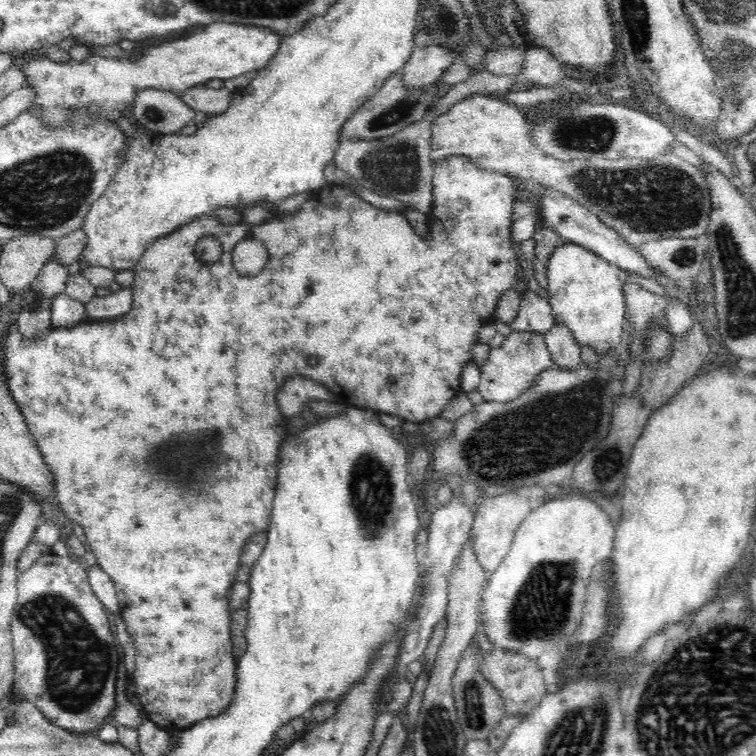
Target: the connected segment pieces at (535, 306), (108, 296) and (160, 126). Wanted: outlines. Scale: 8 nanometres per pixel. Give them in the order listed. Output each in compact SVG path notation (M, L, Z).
M530 288L521 292L521 296L520 310L517 317L510 322L512 330L531 330L545 334L555 324L552 306Z
M122 287L114 292L100 291L95 298L92 298L88 303L84 303L84 321L94 322L122 316L122 314L131 310L132 302L133 294L128 287Z
M159 88L138 90L129 117L142 131L158 134L178 132L186 124L193 124L196 114L177 93Z

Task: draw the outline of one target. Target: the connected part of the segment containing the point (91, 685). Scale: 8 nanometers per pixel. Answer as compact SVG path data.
M48 552L36 558L34 565L26 572L19 573L19 593L11 620L16 651L15 684L10 704L4 708L6 716L14 716L15 701L27 700L56 726L80 734L104 725L104 720L116 710L116 682L120 664L120 652L114 638L116 630L112 630L114 625L110 612L92 590L87 571L84 563L73 560L70 555L60 556Z

